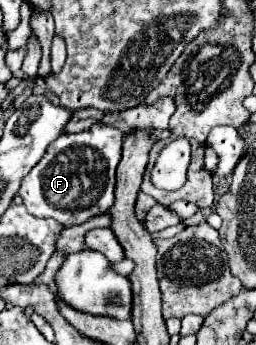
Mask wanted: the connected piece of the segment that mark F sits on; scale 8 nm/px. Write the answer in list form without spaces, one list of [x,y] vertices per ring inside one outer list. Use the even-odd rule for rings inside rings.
[[[93,124],[81,134],[63,134],[53,140],[19,188],[19,196],[29,214],[37,218],[55,218],[61,224],[83,224],[107,212],[113,204],[115,168],[121,160],[121,146],[123,132],[103,124]]]

